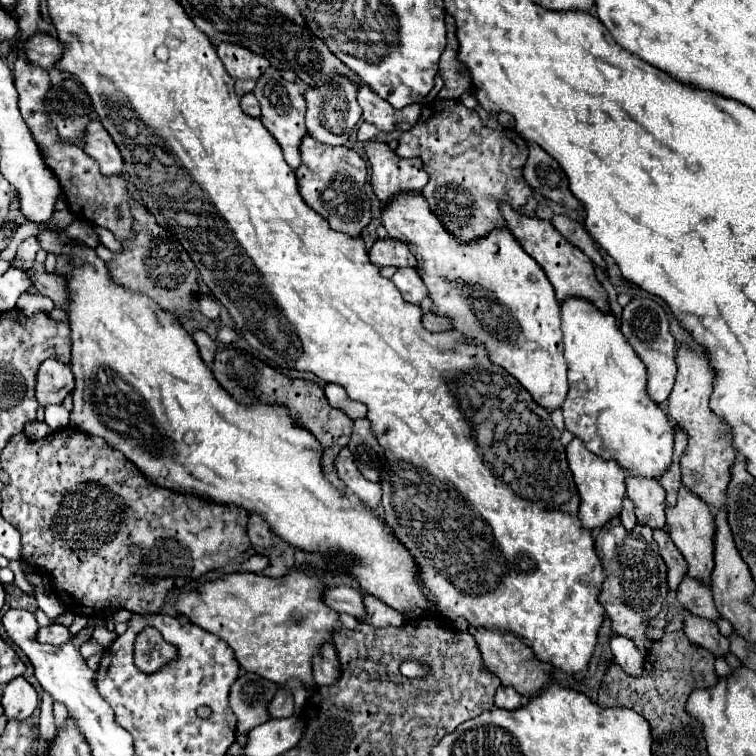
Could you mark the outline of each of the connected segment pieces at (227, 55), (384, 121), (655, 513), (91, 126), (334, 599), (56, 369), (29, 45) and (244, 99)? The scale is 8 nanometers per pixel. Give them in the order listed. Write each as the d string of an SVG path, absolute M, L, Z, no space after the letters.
M221 42L217 46L217 54L225 66L225 70L231 74L231 78L243 78L243 80L257 80L269 66L267 58L261 58L259 54L245 50L237 44Z
M361 86L357 102L363 108L363 120L367 120L383 132L411 130L421 112L421 106L407 106L405 110L395 112L393 106L389 106L389 102L381 102L381 98L377 98L377 94L373 94L367 86Z
M627 476L627 498L635 504L637 522L651 530L665 528L665 490L657 480Z
M91 120L85 128L85 136L81 138L79 146L89 154L93 160L99 162L101 174L117 174L123 170L123 158L111 140L109 132L101 126L99 120Z
M327 586L323 590L323 602L337 610L337 612L345 612L355 616L357 620L365 618L365 608L363 608L363 594L357 592L351 586Z
M55 358L45 360L37 372L35 398L45 408L49 404L61 404L73 390L71 366L61 366Z
M33 34L31 38L25 40L23 48L25 48L27 62L33 66L41 66L45 70L51 70L63 54L61 42L51 38L49 34Z
M245 94L245 96L241 96L241 108L243 108L243 112L245 114L249 114L249 116L253 116L253 118L259 118L259 102L257 102L257 98L253 96L253 94Z

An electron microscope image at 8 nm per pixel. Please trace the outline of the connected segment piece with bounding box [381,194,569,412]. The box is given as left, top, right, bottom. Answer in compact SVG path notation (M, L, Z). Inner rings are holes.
M421 194L397 196L389 206L383 208L381 214L389 238L407 244L409 250L415 254L417 272L429 290L429 298L433 300L431 312L437 316L451 318L453 330L469 338L467 342L485 346L489 360L505 368L511 376L515 376L539 406L543 406L547 412L557 410L569 390L567 362L561 350L563 332L561 332L559 302L555 300L553 286L549 286L549 280L545 278L541 266L537 266L537 262L521 250L513 234L509 234L507 228L501 228L489 234L487 238L481 238L471 244L461 244L451 234L445 234L441 222L429 210Z

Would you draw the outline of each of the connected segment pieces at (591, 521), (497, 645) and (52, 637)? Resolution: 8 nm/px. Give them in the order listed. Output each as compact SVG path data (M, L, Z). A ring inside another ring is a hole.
M573 438L573 442L565 450L567 450L567 460L573 472L573 480L577 484L579 498L581 498L579 514L577 514L581 520L581 528L585 530L601 528L621 514L623 498L625 498L625 472L613 460L607 462L603 458L597 458L595 454L589 454L589 450L585 450L585 446L577 442L577 438Z
M477 628L475 630L475 642L479 648L479 654L483 658L485 670L493 672L503 686L513 686L519 694L531 696L539 690L543 690L549 684L549 672L553 670L551 664L543 664L535 658L535 654L513 634L505 630L487 630L487 628Z
M49 624L45 628L39 628L39 634L37 634L39 642L47 642L53 646L61 646L69 638L71 638L71 634L63 624Z

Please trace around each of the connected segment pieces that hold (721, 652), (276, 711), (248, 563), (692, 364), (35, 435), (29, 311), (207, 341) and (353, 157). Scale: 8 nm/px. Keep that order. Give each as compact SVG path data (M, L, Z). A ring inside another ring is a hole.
M687 616L683 632L691 642L709 650L717 658L721 656L725 658L729 654L729 640L719 634L715 622L705 622L705 618L697 618L697 616Z
M279 688L275 698L269 702L267 710L269 710L271 718L289 718L289 716L293 716L295 714L293 696L285 688Z
M253 554L249 560L245 560L243 564L243 570L245 572L261 572L265 566L267 566L267 558L265 556L259 556L259 554Z
M681 346L677 352L677 376L675 386L667 398L667 414L675 426L679 426L689 440L689 446L681 458L683 486L707 502L713 510L723 510L727 506L727 484L731 480L731 466L735 462L733 450L729 450L729 438L723 436L723 426L709 414L709 394L713 390L711 366L703 352L691 352Z
M33 421L29 426L25 426L25 434L29 436L29 440L39 440L39 438L45 438L52 433L53 431L44 421Z
M23 292L17 300L17 306L25 312L25 316L33 316L37 312L47 312L49 314L55 308L55 304L39 292Z
M195 332L195 334L193 334L193 340L195 340L197 348L199 348L199 354L201 354L203 362L205 362L207 366L211 366L213 358L215 358L215 354L217 354L217 342L211 340L207 332Z
M305 136L301 144L303 164L295 172L299 182L299 192L309 208L323 216L329 226L351 238L361 236L363 228L371 222L371 200L365 194L367 164L365 160L347 146L319 146L313 138Z

